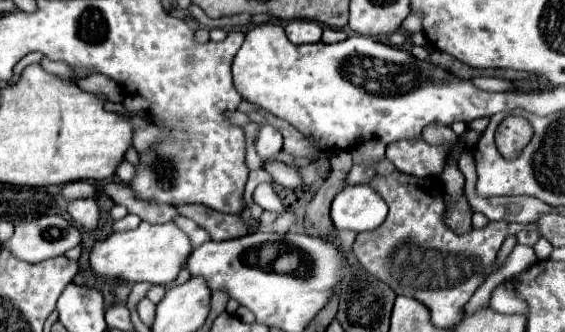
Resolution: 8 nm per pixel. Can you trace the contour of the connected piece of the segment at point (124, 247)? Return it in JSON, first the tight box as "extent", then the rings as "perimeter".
{"extent":[90,221,192,285],"perimeter":[[[142,221],[140,227],[134,231],[112,233],[106,241],[98,241],[90,253],[90,265],[96,273],[110,279],[128,279],[130,283],[146,281],[154,285],[164,285],[178,277],[180,269],[186,265],[190,251],[192,251],[190,237],[174,223],[150,225]]]}

